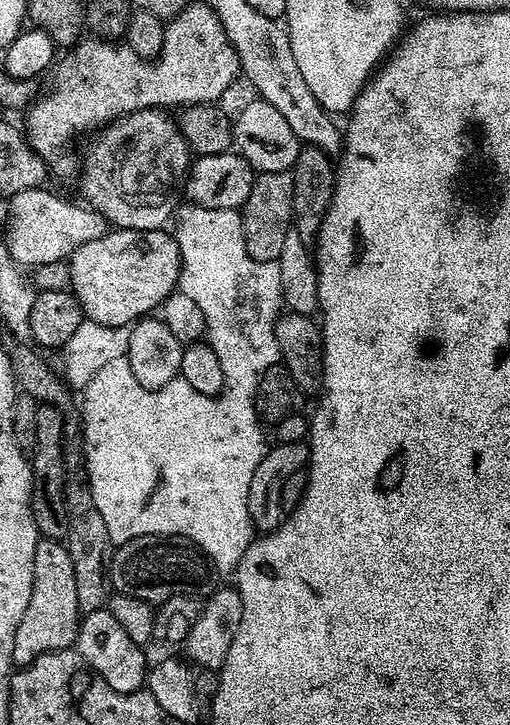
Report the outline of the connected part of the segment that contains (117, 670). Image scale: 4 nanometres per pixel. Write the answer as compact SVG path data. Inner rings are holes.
M107 607L99 608L93 612L83 613L80 621L80 628L76 632L76 642L74 645L80 657L88 663L89 668L101 676L106 682L106 686L110 686L110 690L118 690L119 692L138 692L145 687L149 664L144 657L144 649L141 645L134 642L134 638L126 635L126 630L122 630L122 625L115 620L114 614L108 612Z

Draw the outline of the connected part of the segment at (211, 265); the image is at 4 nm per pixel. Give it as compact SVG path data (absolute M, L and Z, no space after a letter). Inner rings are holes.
M197 204L191 206L181 207L178 212L178 220L180 216L180 225L174 229L174 235L178 246L180 247L180 283L179 287L196 303L197 306L202 309L202 314L206 318L206 326L208 327L206 333L206 342L211 346L212 349L218 354L218 362L222 362L222 374L224 375L224 389L221 390L218 396L203 396L198 394L198 390L193 388L182 386L179 379L171 380L166 386L161 388L147 388L142 386L134 378L134 370L130 370L128 361L125 358L115 358L112 362L106 364L102 367L102 370L98 371L98 374L94 375L94 378L90 379L90 382L84 389L82 389L82 396L84 396L84 420L82 419L82 450L92 450L94 452L94 474L100 476L100 480L104 480L102 476L106 476L106 480L110 478L118 478L120 482L124 482L124 486L128 486L128 492L130 492L130 504L134 508L134 530L130 530L128 534L136 534L136 538L142 538L143 536L175 536L182 540L189 540L192 544L198 545L201 552L208 557L211 567L215 569L217 573L228 572L228 574L235 573L236 567L240 565L240 559L242 554L246 554L246 550L253 542L254 539L254 529L252 526L252 515L248 509L248 495L250 494L250 478L254 478L254 470L258 470L258 462L262 462L262 458L268 453L270 444L269 441L264 441L264 428L265 425L261 423L258 419L258 413L256 410L256 391L258 390L258 382L262 378L262 374L266 374L266 370L270 370L270 366L274 366L280 360L280 351L278 350L278 338L276 337L276 322L278 317L282 312L282 299L280 293L280 280L279 280L279 266L277 261L271 260L270 262L258 262L254 260L250 253L246 250L246 238L244 237L244 218L243 215L235 208L223 208L222 210L210 210L209 208L203 208Z

